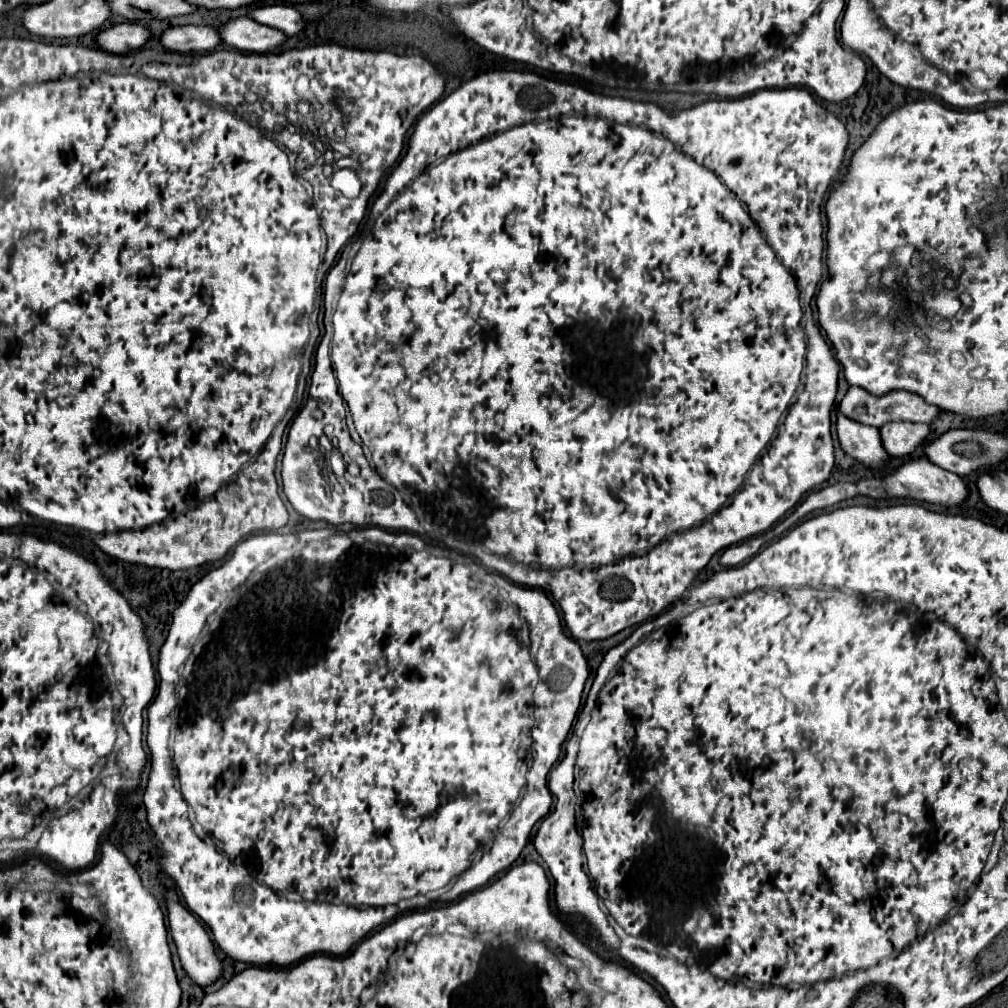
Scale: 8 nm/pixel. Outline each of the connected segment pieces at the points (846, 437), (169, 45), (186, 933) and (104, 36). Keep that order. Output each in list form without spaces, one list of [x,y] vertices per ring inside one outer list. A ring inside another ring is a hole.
[[[837,412],[835,424],[841,448],[855,460],[863,462],[869,468],[879,468],[889,458],[889,454],[881,444],[877,428],[869,428],[867,424],[857,424],[855,420],[841,416],[841,412]]]
[[[173,26],[161,32],[161,46],[173,52],[209,52],[219,42],[219,34],[211,26]]]
[[[167,892],[167,906],[169,906],[171,936],[173,936],[173,942],[177,946],[177,952],[179,952],[179,958],[181,958],[181,964],[183,964],[185,972],[199,986],[213,984],[221,974],[221,960],[215,954],[215,948],[213,948],[213,942],[211,942],[207,930],[201,926],[201,922],[183,904],[179,904],[175,892]]]
[[[123,22],[123,24],[113,24],[101,30],[95,40],[99,48],[105,52],[127,54],[141,48],[149,40],[149,30],[133,22]]]

